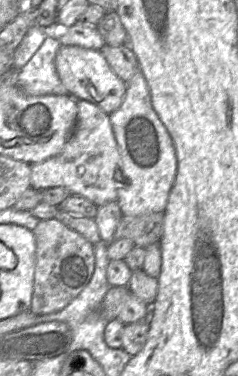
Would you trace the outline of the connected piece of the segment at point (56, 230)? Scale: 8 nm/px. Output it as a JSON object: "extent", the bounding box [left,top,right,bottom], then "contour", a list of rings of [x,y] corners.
{"extent":[30,218,95,316],"contour":[[[55,218],[40,220],[33,233],[36,265],[30,311],[39,316],[62,310],[89,283],[95,269],[95,245]]]}

